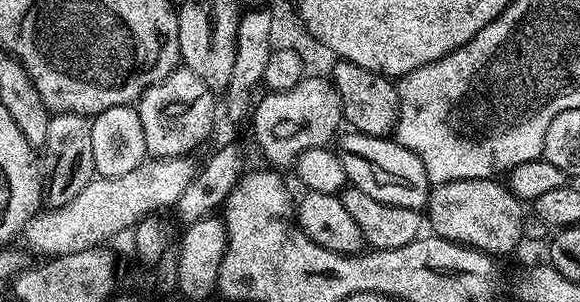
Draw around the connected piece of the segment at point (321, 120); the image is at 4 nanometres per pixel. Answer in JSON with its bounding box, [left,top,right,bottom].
[252,75,343,166]

